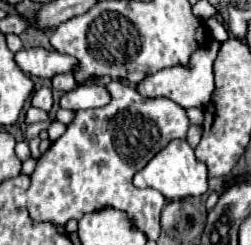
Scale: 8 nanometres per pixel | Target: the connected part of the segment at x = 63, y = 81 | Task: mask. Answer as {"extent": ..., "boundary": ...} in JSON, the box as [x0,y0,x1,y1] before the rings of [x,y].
{"extent":[52,74,78,92],"boundary":[[[60,74],[60,76],[52,78],[52,86],[58,92],[70,92],[70,90],[74,90],[78,86],[78,82],[74,80],[72,74]]]}

